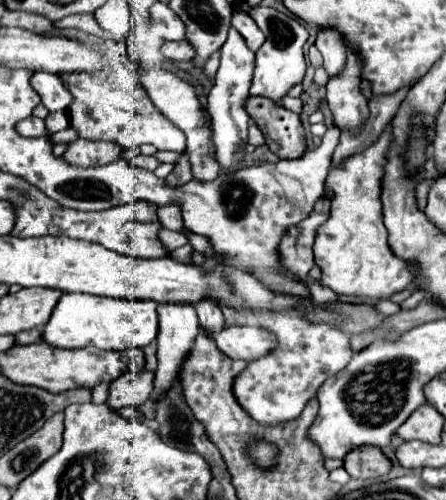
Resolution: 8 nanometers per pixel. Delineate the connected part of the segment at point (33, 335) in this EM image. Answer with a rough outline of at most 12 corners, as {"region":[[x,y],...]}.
{"region":[[28,329],[16,335],[16,343],[30,345],[42,339],[40,329]]}

